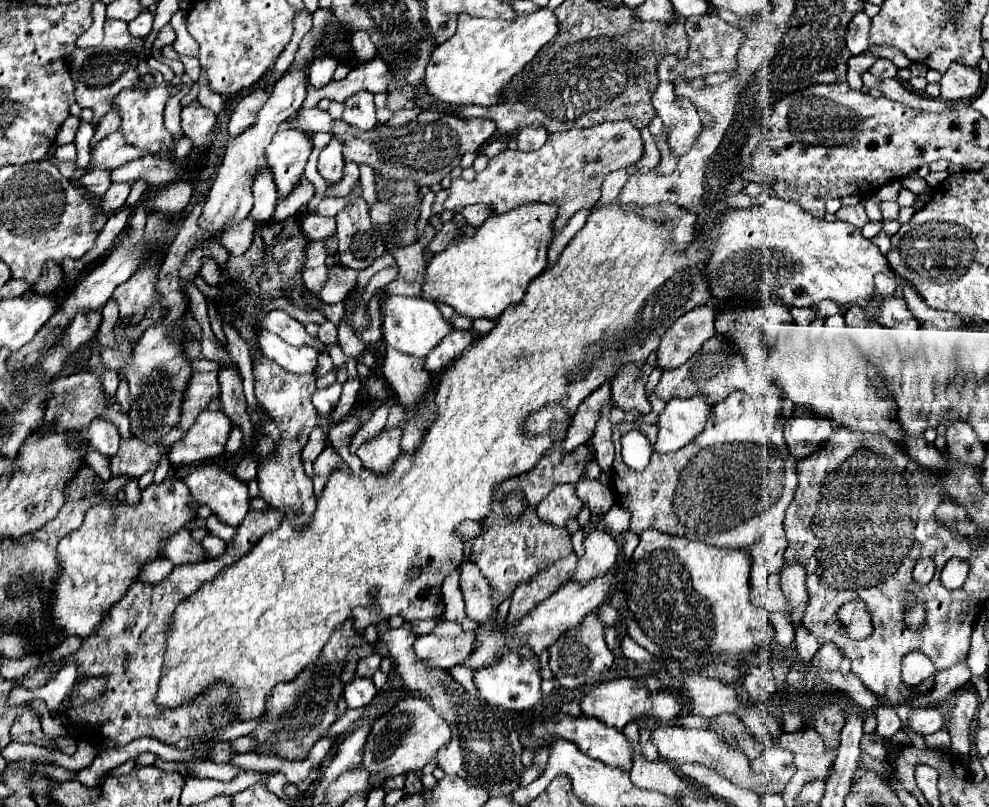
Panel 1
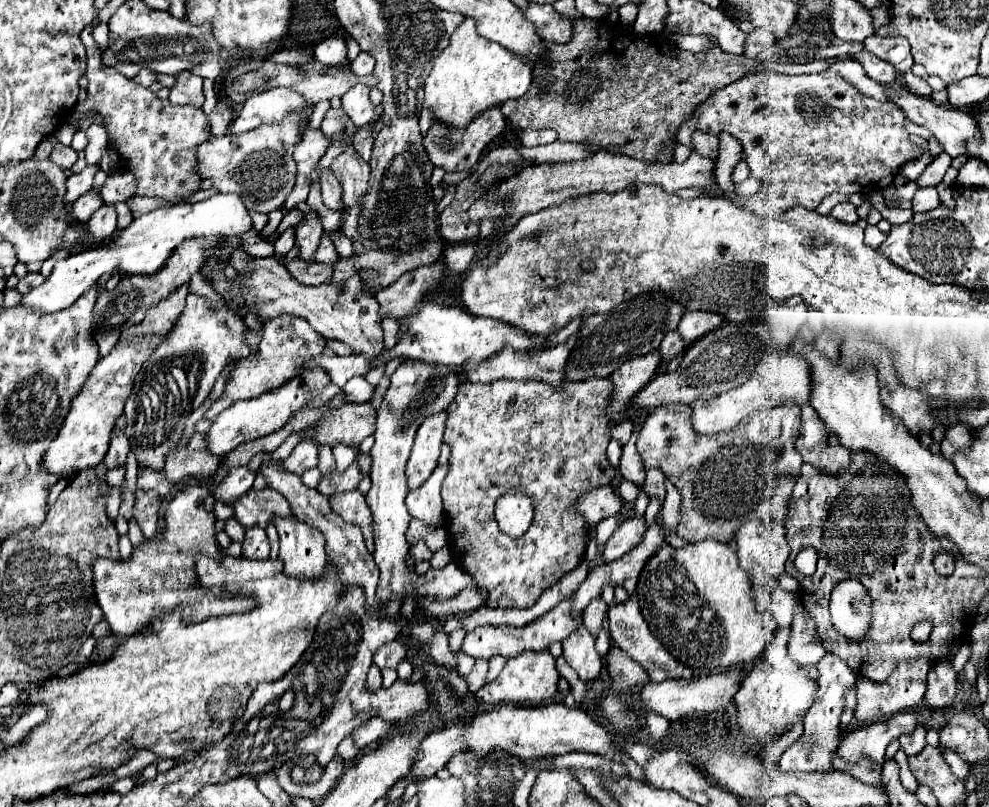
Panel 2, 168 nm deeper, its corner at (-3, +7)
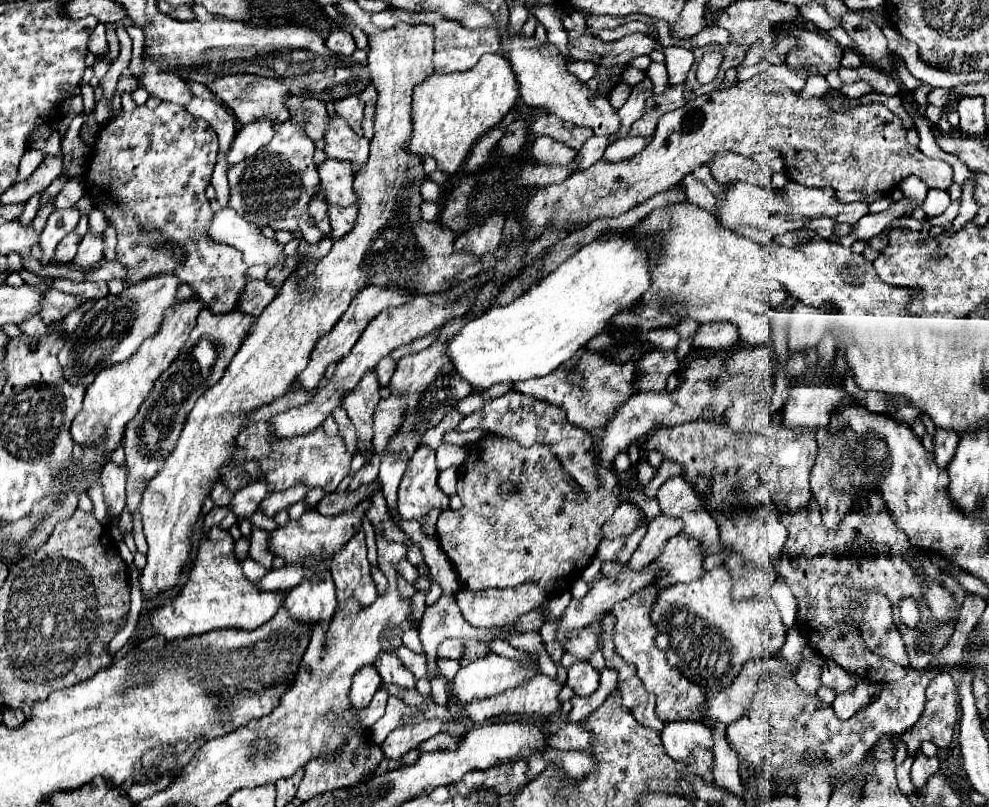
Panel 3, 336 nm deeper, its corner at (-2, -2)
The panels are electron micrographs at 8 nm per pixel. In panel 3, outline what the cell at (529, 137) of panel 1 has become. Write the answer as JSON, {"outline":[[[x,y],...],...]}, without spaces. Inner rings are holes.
{"outline":[[[537,137],[533,141],[531,153],[539,163],[547,163],[547,165],[567,165],[577,155],[575,149],[567,147],[565,143],[555,141],[551,137]]]}

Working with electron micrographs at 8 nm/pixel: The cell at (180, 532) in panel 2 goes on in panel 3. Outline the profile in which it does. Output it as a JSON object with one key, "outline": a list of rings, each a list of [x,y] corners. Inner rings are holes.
{"outline":[[[215,527],[207,537],[201,537],[199,541],[197,561],[189,571],[189,581],[177,599],[149,615],[151,627],[165,639],[203,635],[215,629],[255,631],[257,627],[265,625],[283,605],[283,595],[263,591],[243,575],[241,563],[235,557],[235,539],[227,531]]]}

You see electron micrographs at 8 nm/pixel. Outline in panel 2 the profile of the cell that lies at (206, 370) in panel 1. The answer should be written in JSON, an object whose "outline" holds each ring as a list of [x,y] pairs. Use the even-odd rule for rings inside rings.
{"outline":[[[280,314],[280,316],[268,316],[263,319],[264,332],[260,350],[256,354],[250,354],[248,358],[240,358],[234,362],[232,374],[226,380],[224,392],[212,402],[212,406],[206,412],[208,420],[214,420],[230,402],[236,400],[250,400],[254,396],[260,396],[266,390],[272,390],[274,386],[282,386],[282,382],[288,382],[294,374],[300,374],[298,362],[300,358],[316,356],[322,352],[326,340],[318,332],[312,330],[312,326],[304,318],[296,318],[292,314]]]}

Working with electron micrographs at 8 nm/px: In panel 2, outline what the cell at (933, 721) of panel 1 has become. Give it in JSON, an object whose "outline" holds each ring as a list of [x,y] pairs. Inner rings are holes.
{"outline":[[[902,712],[886,722],[876,722],[870,726],[862,726],[842,738],[838,746],[838,754],[846,758],[850,764],[854,764],[860,756],[868,756],[872,762],[882,762],[884,750],[890,744],[890,740],[896,740],[900,734],[912,732],[920,724],[918,712]]]}

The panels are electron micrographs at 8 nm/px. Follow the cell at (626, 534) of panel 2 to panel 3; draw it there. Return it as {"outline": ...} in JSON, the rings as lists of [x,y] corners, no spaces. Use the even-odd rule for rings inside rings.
{"outline":[[[659,515],[655,519],[651,519],[649,525],[647,525],[647,533],[645,533],[643,541],[639,543],[637,551],[633,553],[633,557],[627,565],[631,565],[635,571],[641,569],[641,567],[647,567],[649,563],[653,563],[661,555],[665,543],[671,537],[681,533],[681,529],[683,529],[681,519],[669,519],[665,515]]]}

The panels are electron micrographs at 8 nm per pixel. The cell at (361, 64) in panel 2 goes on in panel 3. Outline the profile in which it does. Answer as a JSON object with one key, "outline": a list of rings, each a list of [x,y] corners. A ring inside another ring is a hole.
{"outline":[[[369,85],[363,93],[359,93],[359,99],[365,103],[365,117],[373,117],[373,113],[375,113],[375,101],[377,101],[375,87]]]}

